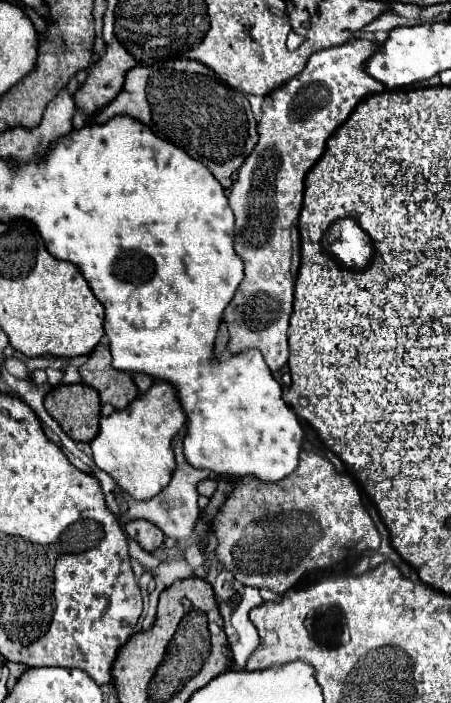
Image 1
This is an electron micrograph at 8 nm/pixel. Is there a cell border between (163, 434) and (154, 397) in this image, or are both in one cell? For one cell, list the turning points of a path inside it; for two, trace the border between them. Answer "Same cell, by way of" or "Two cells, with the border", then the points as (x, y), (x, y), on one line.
Same cell, by way of (166, 416)

